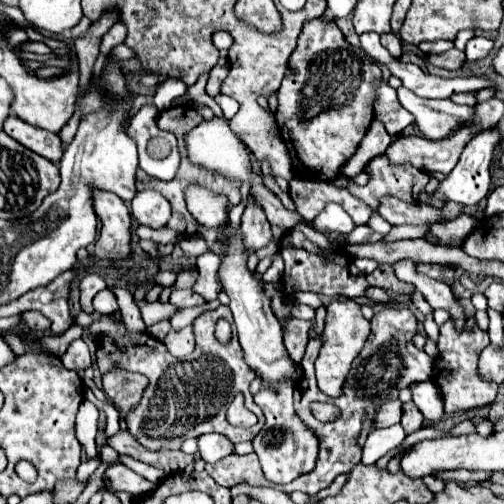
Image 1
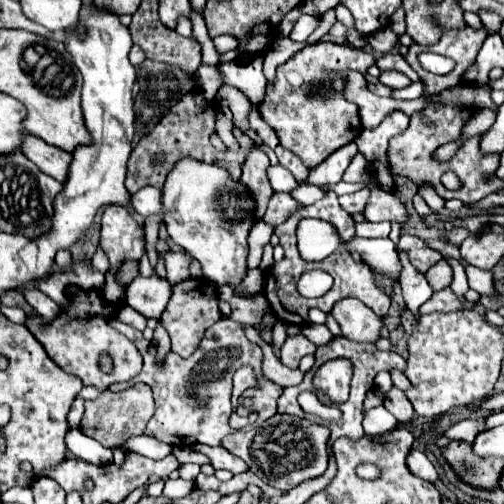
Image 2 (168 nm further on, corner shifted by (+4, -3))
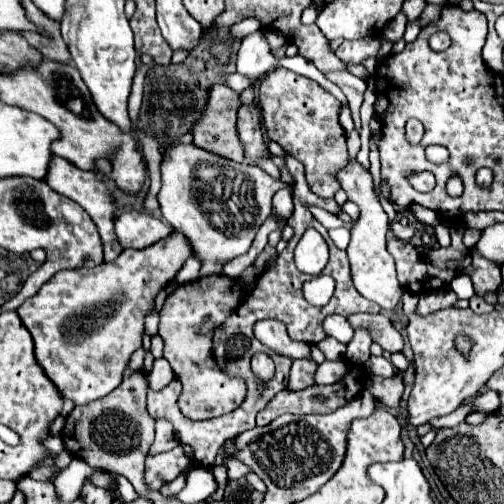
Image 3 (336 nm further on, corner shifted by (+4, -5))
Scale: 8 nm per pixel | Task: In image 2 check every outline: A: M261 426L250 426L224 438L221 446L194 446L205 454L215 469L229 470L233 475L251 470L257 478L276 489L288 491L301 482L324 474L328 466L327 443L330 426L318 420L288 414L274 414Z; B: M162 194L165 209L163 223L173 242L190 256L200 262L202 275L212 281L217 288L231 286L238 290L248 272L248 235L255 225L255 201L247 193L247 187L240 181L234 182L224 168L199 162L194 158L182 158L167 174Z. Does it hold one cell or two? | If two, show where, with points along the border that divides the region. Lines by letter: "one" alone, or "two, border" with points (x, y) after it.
A: two, border (221, 445), (240, 458), (249, 468)
B: one

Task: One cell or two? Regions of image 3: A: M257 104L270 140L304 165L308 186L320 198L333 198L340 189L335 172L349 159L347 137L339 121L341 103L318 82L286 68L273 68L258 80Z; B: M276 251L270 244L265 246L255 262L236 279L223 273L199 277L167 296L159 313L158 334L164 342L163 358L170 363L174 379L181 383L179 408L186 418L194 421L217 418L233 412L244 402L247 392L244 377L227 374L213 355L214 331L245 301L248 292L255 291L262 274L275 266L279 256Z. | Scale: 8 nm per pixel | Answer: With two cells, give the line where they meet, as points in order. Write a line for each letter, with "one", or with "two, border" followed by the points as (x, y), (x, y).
A: one
B: one

